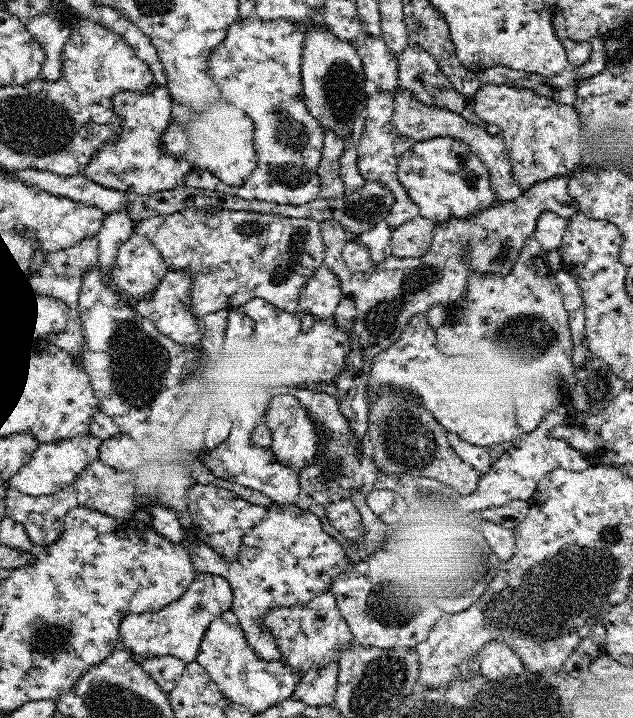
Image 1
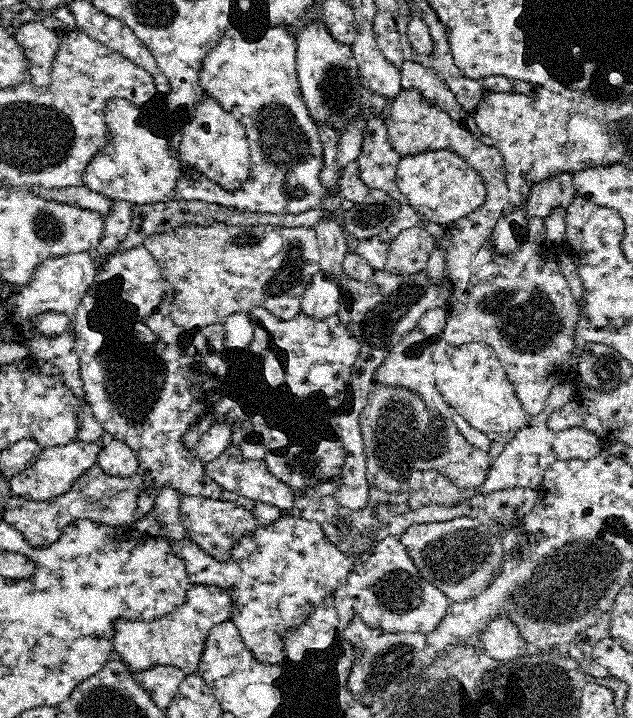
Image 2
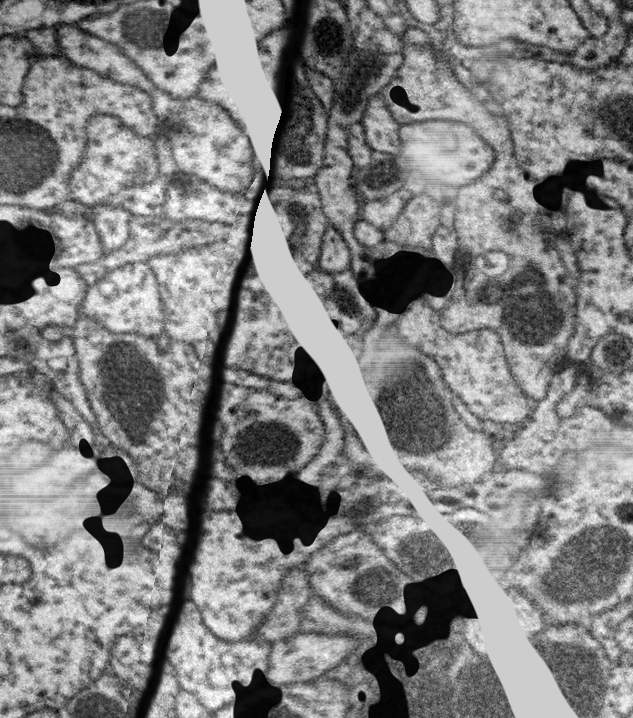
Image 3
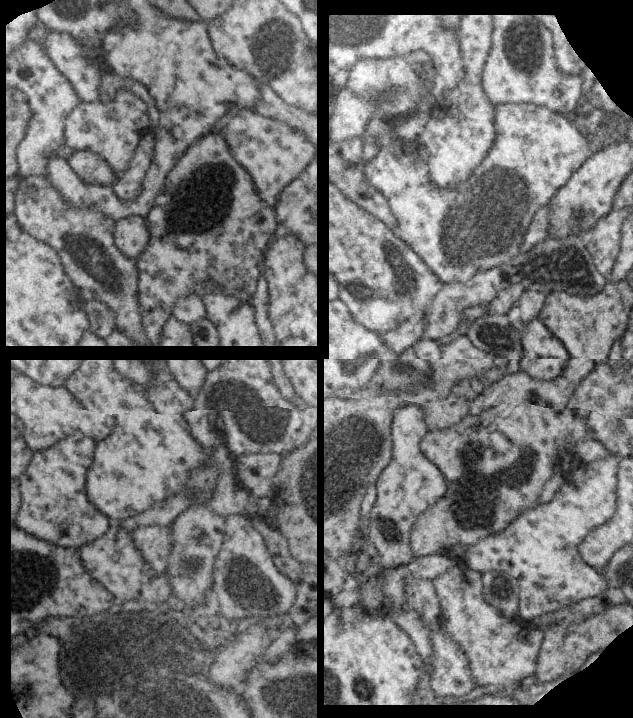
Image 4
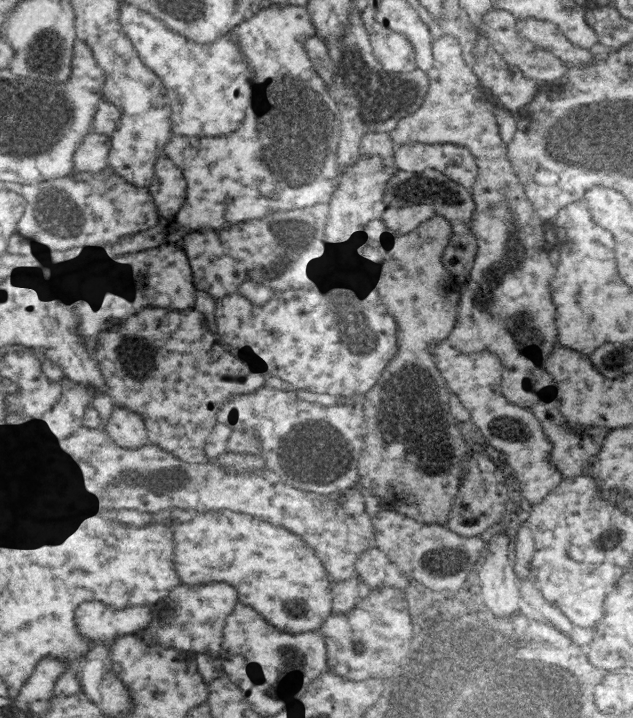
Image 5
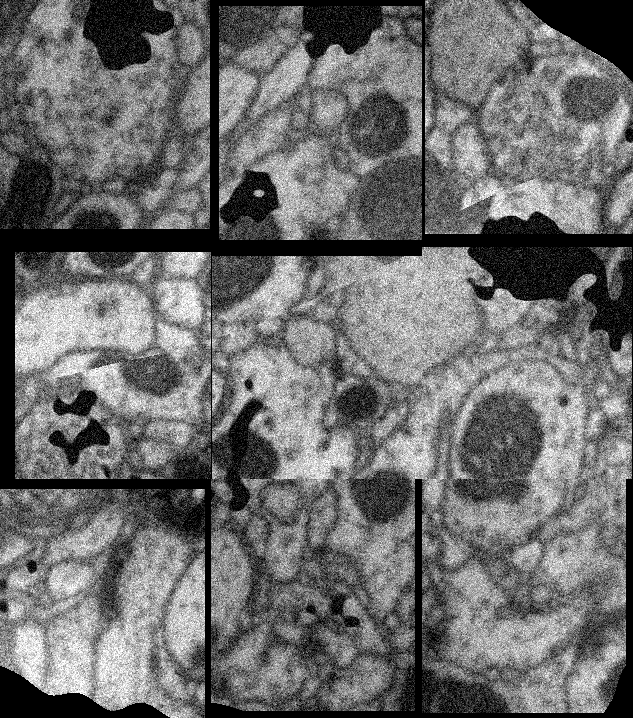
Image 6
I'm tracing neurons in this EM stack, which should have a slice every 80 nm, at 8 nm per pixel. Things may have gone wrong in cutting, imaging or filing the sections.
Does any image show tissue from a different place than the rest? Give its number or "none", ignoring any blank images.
6

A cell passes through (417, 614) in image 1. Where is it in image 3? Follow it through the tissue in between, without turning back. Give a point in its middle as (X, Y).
(352, 575)

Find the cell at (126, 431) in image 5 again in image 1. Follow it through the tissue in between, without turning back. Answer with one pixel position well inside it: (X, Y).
(120, 452)

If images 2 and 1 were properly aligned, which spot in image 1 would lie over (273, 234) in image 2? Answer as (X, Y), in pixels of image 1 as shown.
(278, 223)

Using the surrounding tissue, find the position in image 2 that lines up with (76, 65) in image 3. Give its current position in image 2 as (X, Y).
(99, 44)

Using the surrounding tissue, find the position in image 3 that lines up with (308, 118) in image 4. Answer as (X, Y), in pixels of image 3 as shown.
(121, 252)

